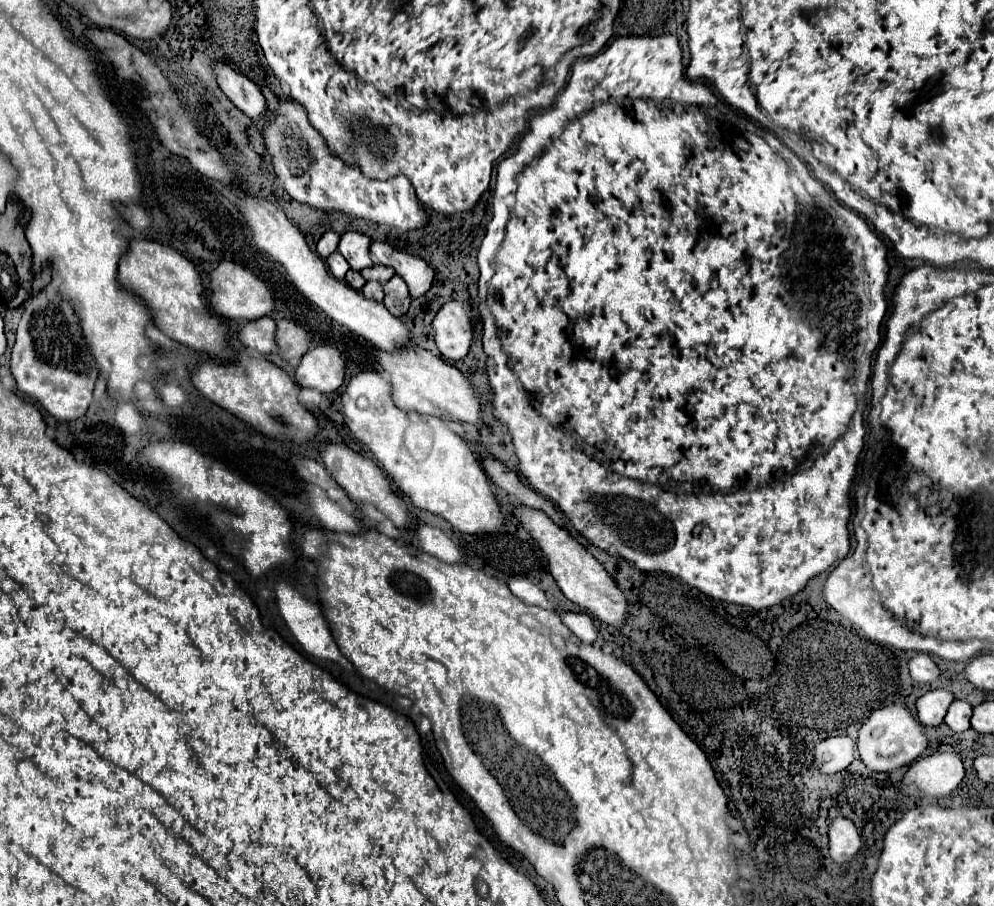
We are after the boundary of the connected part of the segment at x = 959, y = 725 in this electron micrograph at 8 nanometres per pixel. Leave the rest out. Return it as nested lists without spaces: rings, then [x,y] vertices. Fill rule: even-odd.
[[[953,701],[945,715],[945,723],[953,731],[967,731],[971,727],[971,715],[973,715],[973,707],[967,701]]]

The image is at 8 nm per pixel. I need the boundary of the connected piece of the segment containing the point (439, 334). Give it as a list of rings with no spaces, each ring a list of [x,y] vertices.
[[[459,301],[445,303],[439,309],[437,317],[433,319],[433,331],[435,343],[445,359],[457,361],[467,355],[473,339],[473,323],[463,303]]]

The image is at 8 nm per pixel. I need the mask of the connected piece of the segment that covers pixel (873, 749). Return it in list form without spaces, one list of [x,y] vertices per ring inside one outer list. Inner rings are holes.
[[[897,703],[873,711],[859,729],[859,755],[871,771],[895,771],[911,765],[927,749],[927,743],[923,725],[905,705]]]

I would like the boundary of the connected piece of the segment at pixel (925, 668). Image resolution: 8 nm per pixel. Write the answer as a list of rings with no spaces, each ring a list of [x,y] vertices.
[[[919,653],[909,661],[909,671],[917,683],[933,683],[941,675],[935,661],[925,653]]]

